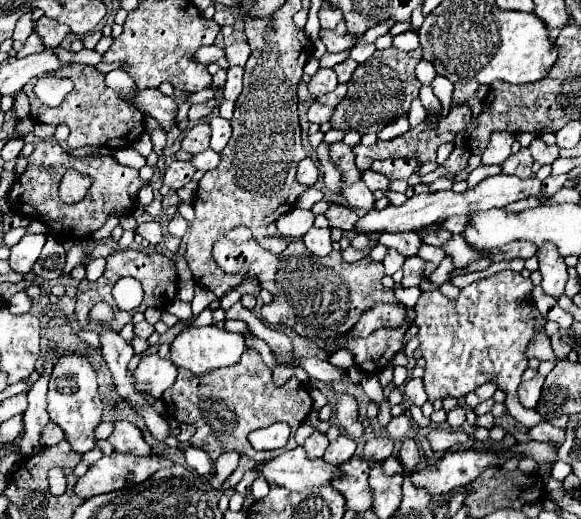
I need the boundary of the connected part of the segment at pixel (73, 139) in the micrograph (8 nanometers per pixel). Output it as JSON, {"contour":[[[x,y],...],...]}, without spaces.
{"contour":[[[73,63],[70,66],[64,66],[57,73],[47,73],[49,76],[67,77],[75,82],[75,88],[67,98],[61,102],[61,106],[51,108],[41,104],[34,96],[33,88],[38,80],[33,78],[29,84],[23,88],[23,92],[29,96],[31,102],[31,118],[35,122],[45,122],[45,124],[61,124],[65,122],[71,128],[69,136],[69,146],[79,148],[79,146],[107,146],[107,148],[125,148],[137,136],[143,132],[143,114],[121,100],[115,90],[105,86],[103,72],[99,72],[93,66],[87,66],[80,63]]]}

